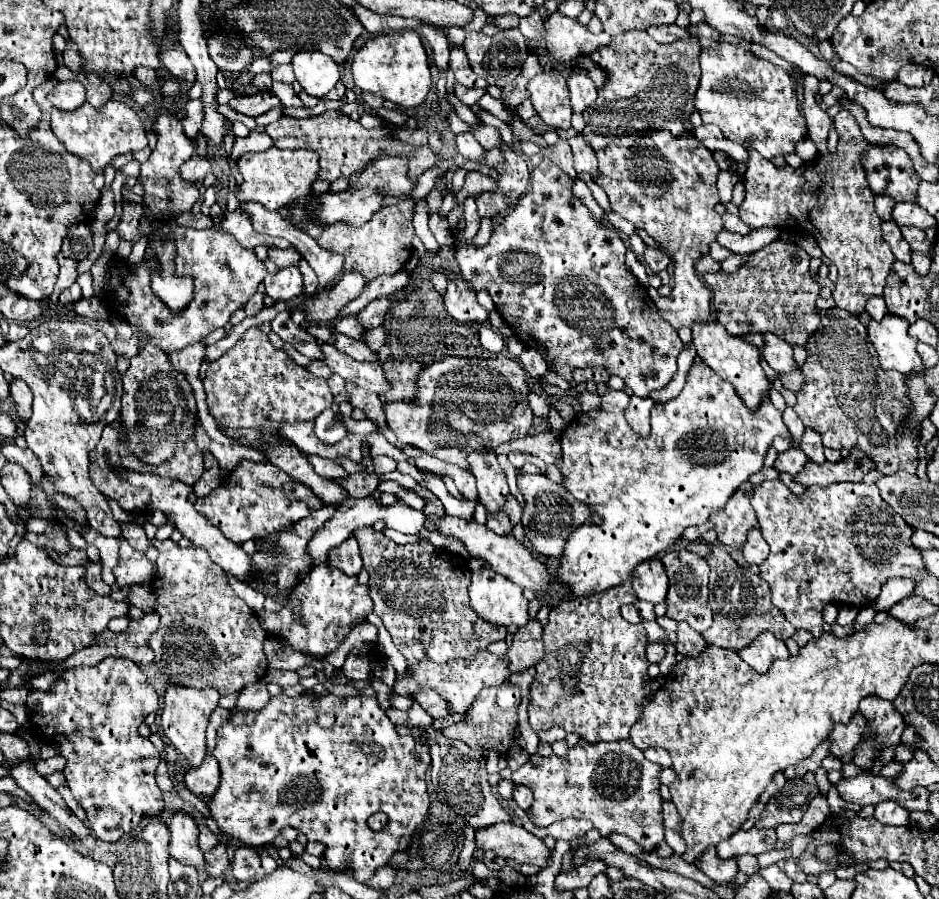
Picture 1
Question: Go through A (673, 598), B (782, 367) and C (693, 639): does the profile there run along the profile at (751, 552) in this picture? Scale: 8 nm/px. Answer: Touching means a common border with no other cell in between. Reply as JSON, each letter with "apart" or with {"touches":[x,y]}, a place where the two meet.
{"A":"apart","B":"apart","C":"apart"}

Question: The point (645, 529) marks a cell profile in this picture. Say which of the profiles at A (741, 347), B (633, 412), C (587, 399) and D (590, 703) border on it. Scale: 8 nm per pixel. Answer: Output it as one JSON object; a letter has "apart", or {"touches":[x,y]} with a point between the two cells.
{"A":{"touches":[733,387]},"B":{"touches":[632,429]},"C":{"touches":[593,409]},"D":{"touches":[604,589]}}

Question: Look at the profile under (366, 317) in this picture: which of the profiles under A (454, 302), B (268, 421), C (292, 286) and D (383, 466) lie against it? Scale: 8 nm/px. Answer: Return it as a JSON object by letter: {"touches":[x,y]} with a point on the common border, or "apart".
{"A":"apart","B":"apart","C":"apart","D":"apart"}

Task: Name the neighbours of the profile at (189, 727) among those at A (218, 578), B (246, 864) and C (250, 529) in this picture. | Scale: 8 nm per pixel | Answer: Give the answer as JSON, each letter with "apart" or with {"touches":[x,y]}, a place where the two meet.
{"A":{"touches":[196,687]},"B":"apart","C":"apart"}

